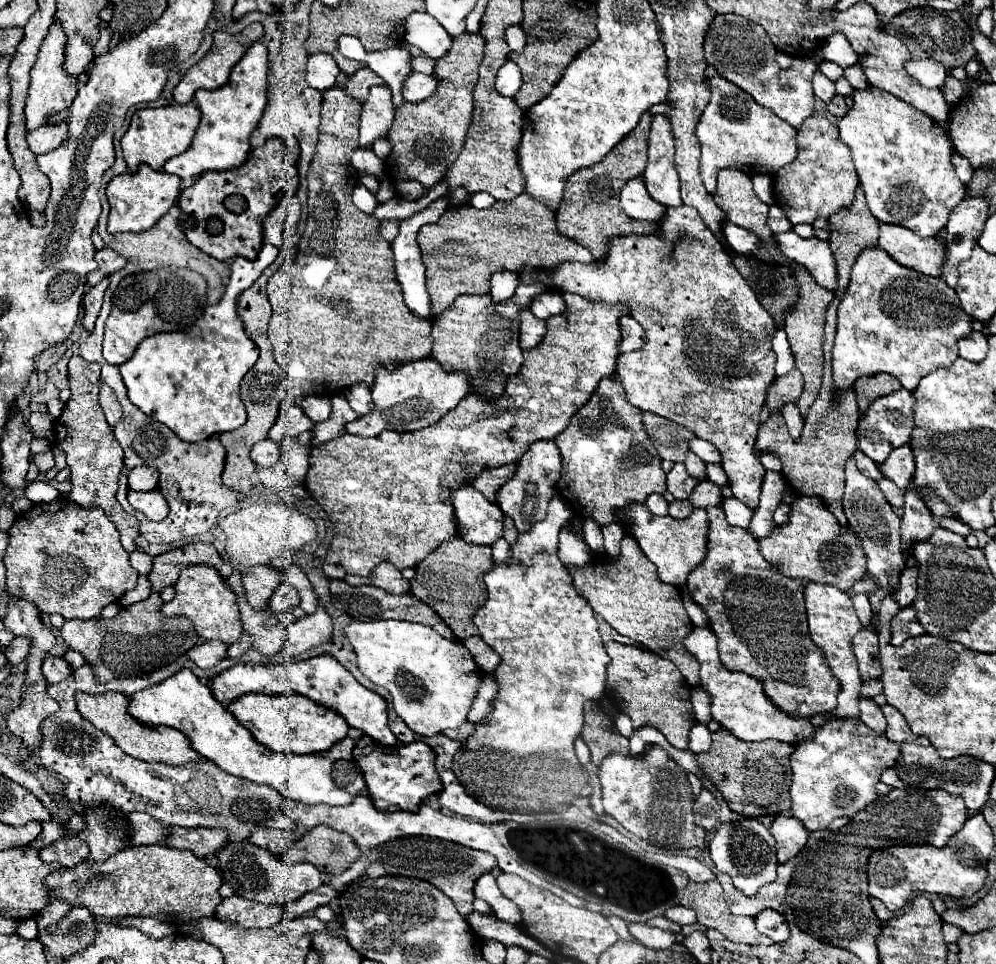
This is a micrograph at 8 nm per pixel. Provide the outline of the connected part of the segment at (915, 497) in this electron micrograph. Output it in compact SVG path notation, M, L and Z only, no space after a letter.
M908 488L904 492L904 514L902 514L902 548L910 548L914 542L928 540L936 528L946 528L961 536L968 536L972 529L958 519L936 518L932 516L932 510L924 504L922 496Z

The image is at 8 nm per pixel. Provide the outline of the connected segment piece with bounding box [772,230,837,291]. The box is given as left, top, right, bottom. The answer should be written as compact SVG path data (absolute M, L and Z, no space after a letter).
M792 230L772 234L772 238L782 256L799 263L811 263L811 274L820 286L830 291L837 288L836 264L828 242L818 238L804 240Z

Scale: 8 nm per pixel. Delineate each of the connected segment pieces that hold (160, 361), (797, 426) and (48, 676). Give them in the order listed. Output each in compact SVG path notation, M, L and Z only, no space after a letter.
M234 258L232 262L232 280L226 286L222 300L204 310L204 316L186 332L168 332L154 334L144 338L134 352L134 356L120 366L122 380L128 388L128 398L144 414L166 424L180 440L200 442L212 434L222 434L240 428L246 422L246 410L240 400L240 380L258 360L258 346L244 334L242 322L236 314L236 300L242 290L252 286L252 260Z
M786 404L784 406L784 420L786 420L786 426L788 426L788 432L794 440L798 440L802 436L802 426L804 426L804 420L800 418L800 412L798 412L798 406L796 404Z
M46 656L44 662L42 662L42 676L46 680L46 684L56 684L56 682L62 682L66 680L68 676L72 674L72 668L70 664L60 658L60 656Z

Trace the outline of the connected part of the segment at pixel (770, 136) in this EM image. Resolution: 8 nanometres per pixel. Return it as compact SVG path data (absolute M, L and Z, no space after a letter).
M712 76L708 82L712 98L704 114L700 116L696 134L702 148L700 174L710 194L714 194L716 190L716 174L722 168L738 168L750 176L776 174L782 166L796 158L796 130L788 122L756 104L742 88L738 88L730 80L724 80L722 76Z

